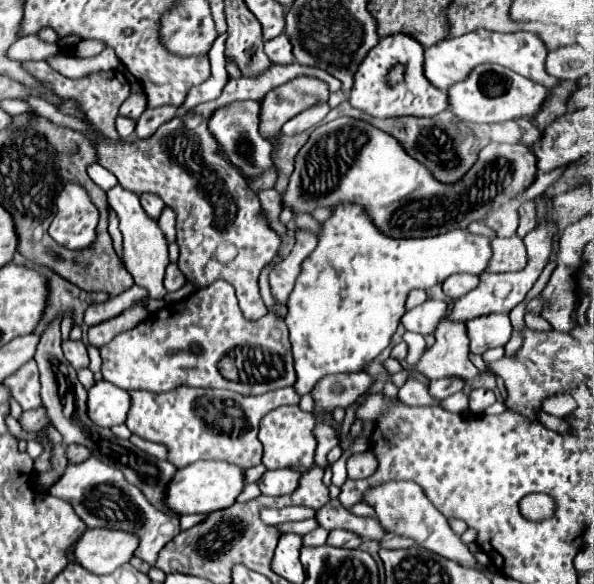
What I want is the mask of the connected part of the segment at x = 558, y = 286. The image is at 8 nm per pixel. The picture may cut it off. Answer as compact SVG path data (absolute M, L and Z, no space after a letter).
M558 263L550 281L540 293L544 301L542 317L552 329L570 333L576 325L576 293L574 293L574 269Z

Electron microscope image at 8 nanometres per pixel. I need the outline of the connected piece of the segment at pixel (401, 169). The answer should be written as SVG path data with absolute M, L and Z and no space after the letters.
M338 117L316 127L308 143L296 155L296 169L290 177L288 189L282 193L282 203L294 207L296 213L312 213L314 207L332 207L344 201L360 203L368 209L372 221L384 235L398 239L430 237L448 233L452 229L464 229L472 221L482 221L492 209L500 207L506 201L512 201L520 195L520 191L526 191L532 185L534 177L536 155L528 145L490 143L480 151L476 165L472 165L472 169L460 181L456 181L456 185L440 185L440 181L436 181L432 173L428 173L428 169L420 165L420 161L408 157L408 151L390 133L384 133L382 129L376 129L362 119Z

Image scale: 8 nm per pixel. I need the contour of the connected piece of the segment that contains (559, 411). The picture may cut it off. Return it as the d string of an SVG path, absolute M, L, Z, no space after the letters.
M556 395L556 397L550 397L544 401L542 405L542 411L544 413L550 413L550 415L556 415L556 417L566 417L568 413L572 413L576 409L576 401L572 395Z

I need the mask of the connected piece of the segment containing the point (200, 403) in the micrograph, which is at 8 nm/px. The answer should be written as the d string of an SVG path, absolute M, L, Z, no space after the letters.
M180 387L166 393L130 391L132 407L126 419L128 429L152 443L166 445L168 457L176 469L200 459L218 459L234 463L242 469L262 463L262 443L258 441L260 419L282 405L298 405L300 395L288 389L276 389L272 393L248 397L224 389L192 389Z

